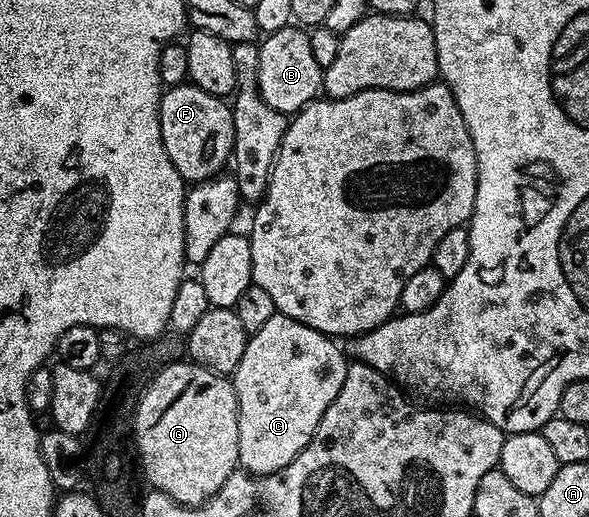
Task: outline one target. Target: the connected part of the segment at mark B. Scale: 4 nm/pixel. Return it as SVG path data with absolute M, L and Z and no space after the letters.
M301 27L276 30L261 41L258 93L262 95L264 102L268 102L268 106L272 106L272 110L287 114L299 112L322 92L323 71L320 62L316 62L316 57L312 55L310 37Z

